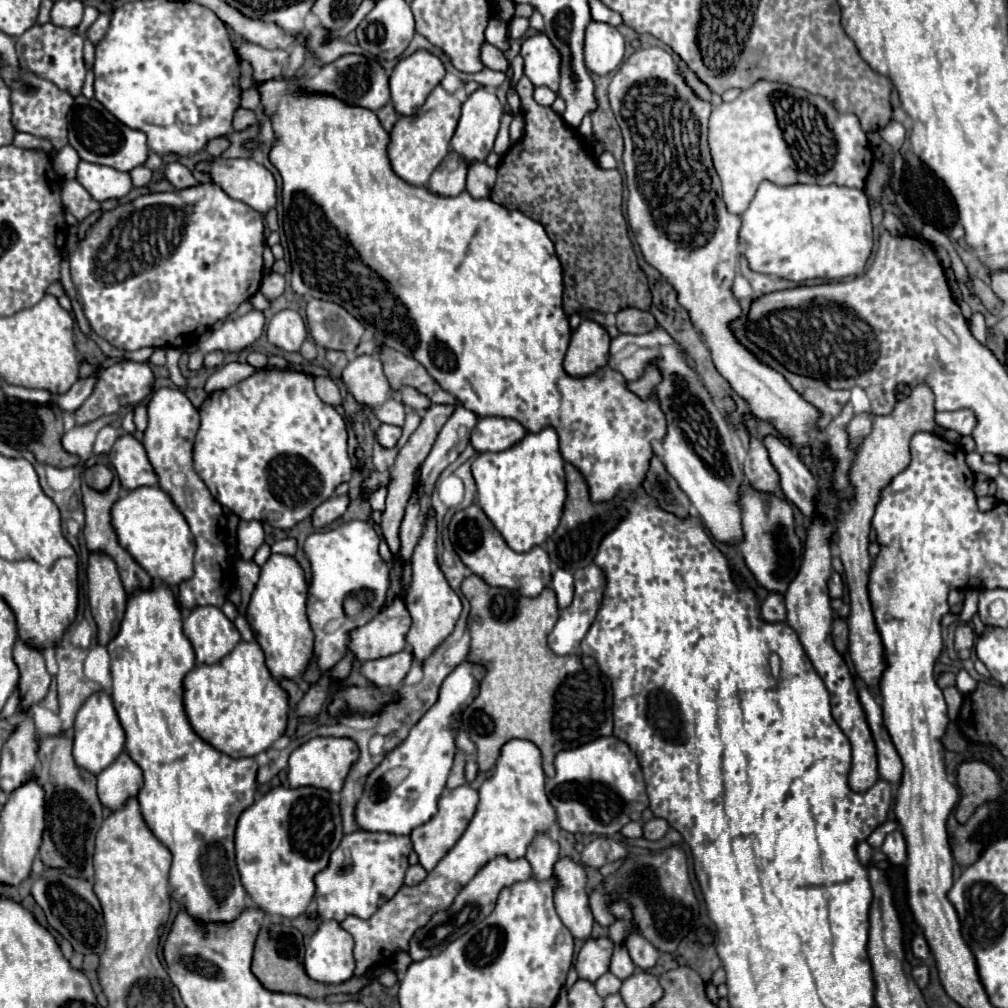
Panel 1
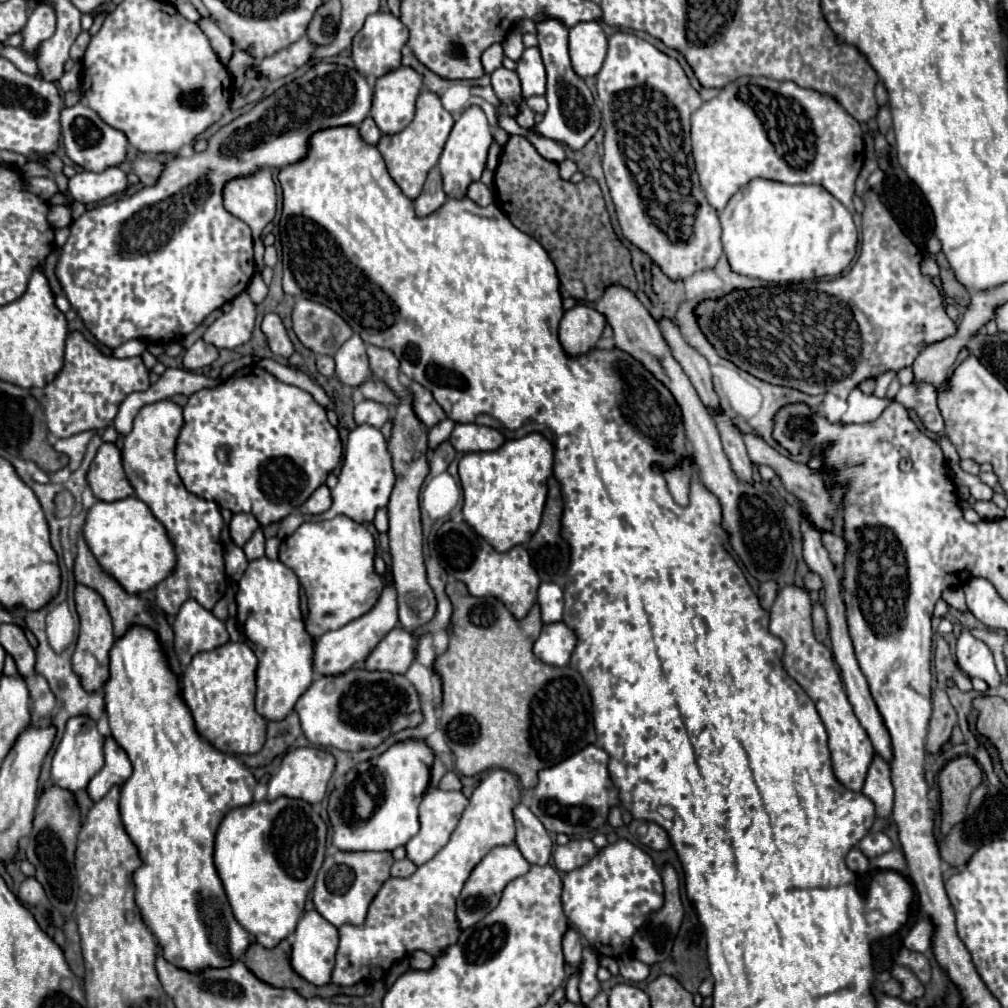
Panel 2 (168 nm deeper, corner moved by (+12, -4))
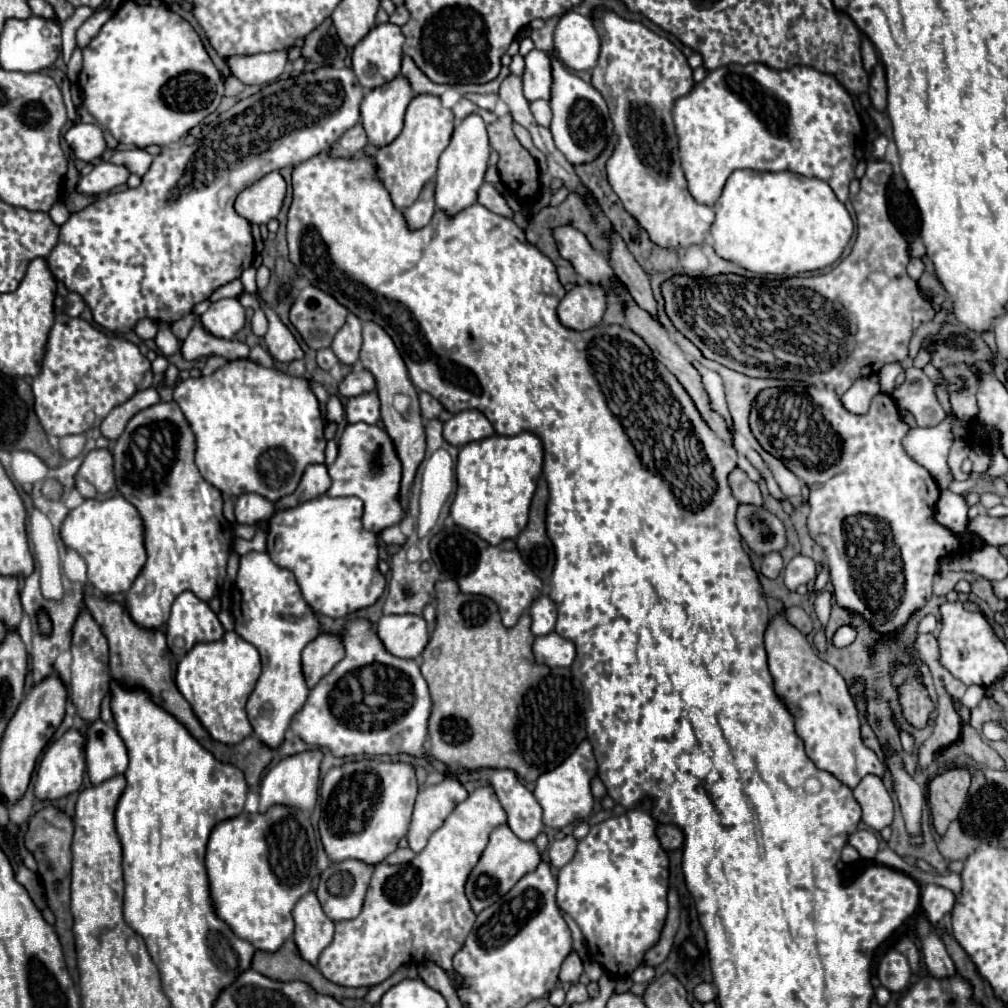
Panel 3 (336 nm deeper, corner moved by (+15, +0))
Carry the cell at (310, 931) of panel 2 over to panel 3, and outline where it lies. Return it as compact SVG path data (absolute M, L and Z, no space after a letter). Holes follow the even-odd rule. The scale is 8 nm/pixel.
M315 892L305 894L293 908L295 944L309 964L317 964L319 954L333 940L333 922L323 914Z

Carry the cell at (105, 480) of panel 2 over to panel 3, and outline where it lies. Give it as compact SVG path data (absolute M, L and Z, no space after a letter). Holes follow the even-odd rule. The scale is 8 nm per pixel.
M107 448L91 450L85 456L75 476L75 488L81 492L83 498L93 500L107 500L117 492L113 474L113 454Z

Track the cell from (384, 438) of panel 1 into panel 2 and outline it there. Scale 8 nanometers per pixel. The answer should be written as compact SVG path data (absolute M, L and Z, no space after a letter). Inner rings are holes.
M370 424L356 426L346 442L346 452L344 452L344 464L338 476L338 484L332 488L332 508L328 512L317 516L302 515L292 513L279 523L277 538L284 538L293 534L296 529L306 521L326 520L338 514L350 516L356 522L372 522L376 516L376 510L386 508L390 500L390 492L394 488L396 476L392 470L392 460L386 450L386 440L382 432Z

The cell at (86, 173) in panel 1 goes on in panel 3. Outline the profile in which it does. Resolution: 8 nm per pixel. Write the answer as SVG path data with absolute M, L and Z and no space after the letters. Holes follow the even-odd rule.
M99 162L87 176L81 176L77 182L79 194L105 194L115 186L125 184L129 178L129 170L125 166L117 166L113 162Z

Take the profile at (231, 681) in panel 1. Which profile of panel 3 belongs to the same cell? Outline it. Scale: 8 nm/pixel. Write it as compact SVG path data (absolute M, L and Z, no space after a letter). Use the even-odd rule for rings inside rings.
M225 632L225 636L217 642L195 644L179 662L175 680L179 692L191 704L205 730L223 744L239 744L253 732L245 714L245 704L255 688L259 674L261 662L257 648L235 632Z

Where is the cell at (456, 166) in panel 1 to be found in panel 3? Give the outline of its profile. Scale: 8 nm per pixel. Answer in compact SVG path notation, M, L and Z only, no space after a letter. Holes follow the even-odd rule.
M429 180L425 184L425 188L421 190L419 198L403 210L403 216L409 224L409 228L423 228L425 224L429 224L433 212L435 212L435 182Z

